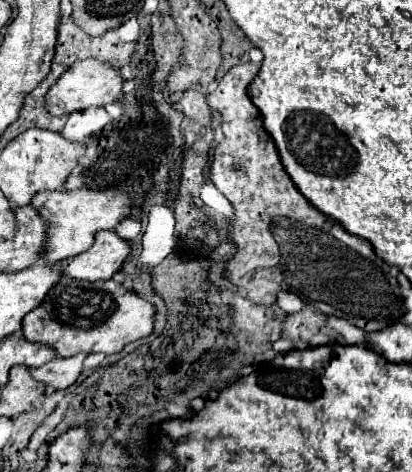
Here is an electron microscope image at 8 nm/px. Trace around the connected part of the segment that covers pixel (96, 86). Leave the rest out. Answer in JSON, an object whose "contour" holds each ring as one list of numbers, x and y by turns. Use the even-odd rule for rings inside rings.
{"contour":[[84,59,70,65,70,69,48,89,44,97,44,107,50,115,68,115,74,111,84,111,88,107,102,107,114,103,120,97,124,79,114,67,100,63,98,59]]}

